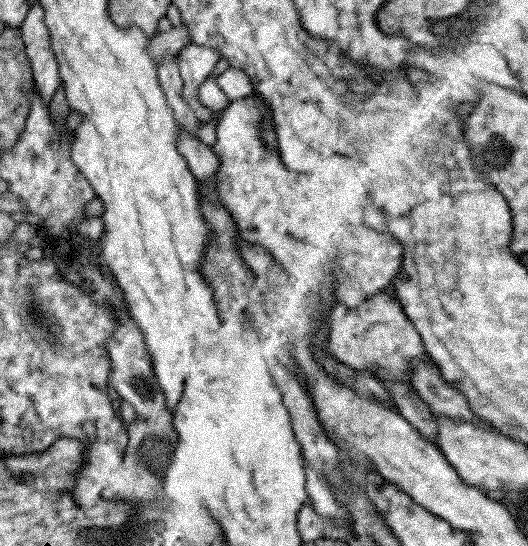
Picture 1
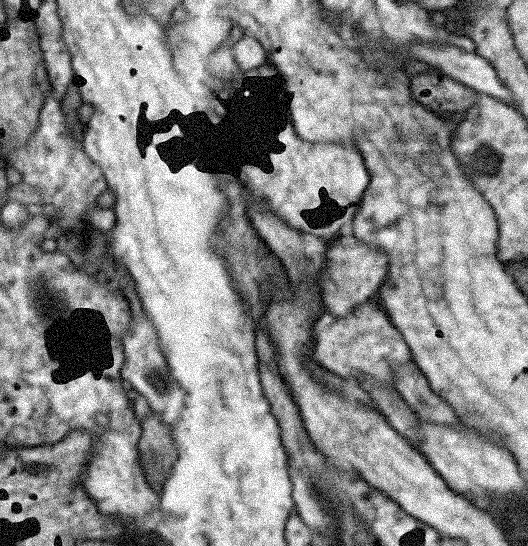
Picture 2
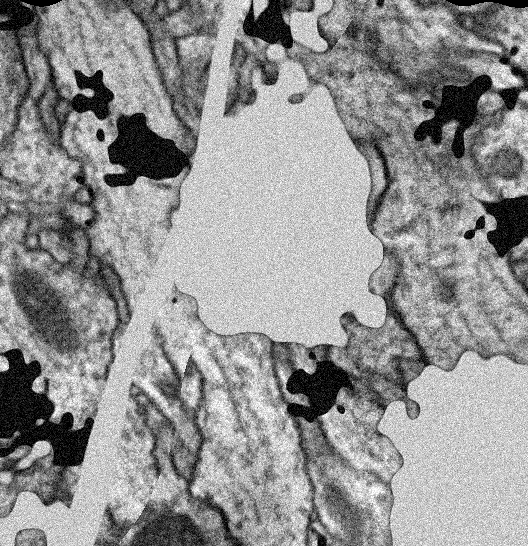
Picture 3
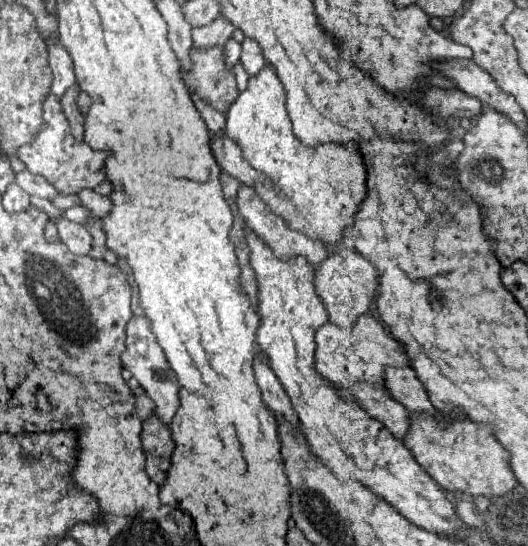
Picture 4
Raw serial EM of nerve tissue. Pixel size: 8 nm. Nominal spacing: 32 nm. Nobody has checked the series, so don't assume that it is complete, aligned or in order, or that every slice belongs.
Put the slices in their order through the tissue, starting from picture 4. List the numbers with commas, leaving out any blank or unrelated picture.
4, 3, 2, 1

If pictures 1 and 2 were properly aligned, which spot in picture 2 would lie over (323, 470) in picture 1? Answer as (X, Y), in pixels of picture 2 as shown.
(310, 479)

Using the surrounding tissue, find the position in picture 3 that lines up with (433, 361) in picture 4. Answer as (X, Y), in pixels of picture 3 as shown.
(443, 351)

